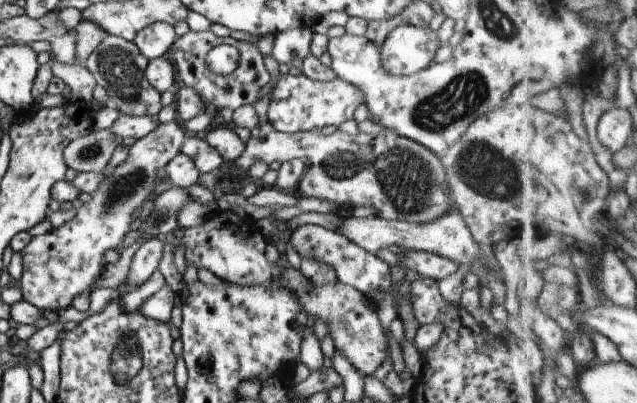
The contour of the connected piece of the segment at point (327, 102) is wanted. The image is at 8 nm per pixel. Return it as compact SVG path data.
M281 75L277 86L271 92L271 104L267 109L267 119L279 132L319 131L325 126L340 126L353 119L358 106L365 102L363 92L353 84L337 77L331 82L314 81L305 75Z

